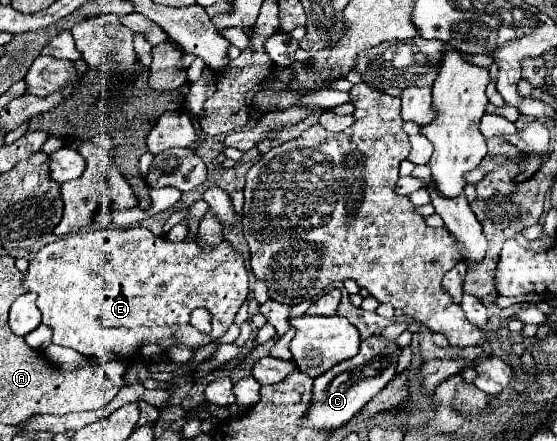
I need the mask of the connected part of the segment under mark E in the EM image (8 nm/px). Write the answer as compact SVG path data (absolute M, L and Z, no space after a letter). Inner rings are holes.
M119 228L69 234L53 244L43 246L29 262L23 286L35 292L37 308L43 314L43 324L53 330L53 344L77 350L87 358L109 358L125 364L149 362L167 354L171 346L185 344L199 348L227 332L235 314L247 300L247 270L243 256L223 240L213 252L203 252L199 240L169 242L153 236L145 228ZM195 308L205 308L211 314L211 332L203 334L191 326L189 318Z

